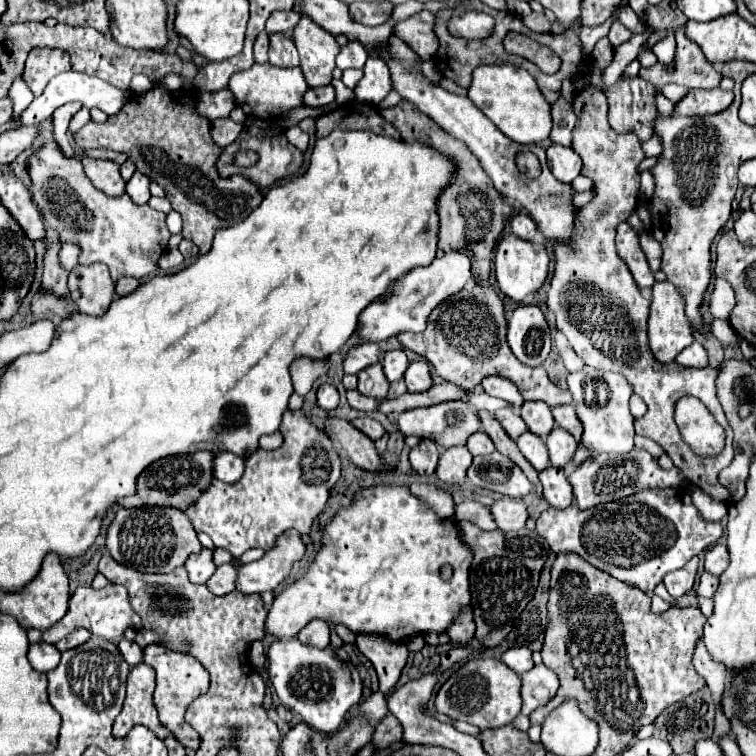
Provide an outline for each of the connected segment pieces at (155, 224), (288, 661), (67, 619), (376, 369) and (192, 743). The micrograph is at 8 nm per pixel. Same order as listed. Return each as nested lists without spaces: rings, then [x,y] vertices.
[[[54,140],[44,142],[30,158],[28,158],[28,176],[32,180],[30,192],[36,208],[42,212],[42,220],[58,232],[58,238],[62,244],[78,244],[82,248],[78,262],[80,264],[92,264],[92,262],[104,262],[110,268],[110,276],[116,282],[122,276],[132,278],[144,278],[158,270],[158,258],[168,246],[170,230],[166,228],[166,214],[150,208],[148,204],[136,206],[128,194],[120,198],[112,198],[102,194],[98,188],[92,186],[92,182],[86,178],[82,164],[78,158],[68,158],[64,152],[60,152],[58,144]]]
[[[296,638],[274,640],[268,650],[268,672],[280,702],[302,716],[312,728],[332,734],[344,722],[348,710],[360,702],[362,680],[352,662],[340,660],[332,648],[312,648]]]
[[[108,584],[102,590],[94,590],[90,586],[78,586],[76,592],[70,598],[70,608],[68,608],[66,616],[58,624],[54,624],[50,630],[46,630],[42,634],[42,640],[50,642],[50,644],[56,644],[58,640],[66,638],[76,628],[86,628],[94,636],[100,636],[100,638],[106,638],[106,640],[120,640],[124,636],[126,628],[141,629],[141,618],[138,618],[138,614],[130,608],[128,592],[126,592],[124,586]]]
[[[370,364],[368,368],[360,370],[356,376],[358,376],[358,392],[362,392],[364,396],[386,398],[388,380],[386,380],[380,364]]]
[[[150,644],[144,648],[144,662],[156,670],[156,690],[154,690],[154,704],[164,728],[168,728],[186,748],[198,748],[198,732],[190,728],[184,720],[184,712],[188,704],[208,690],[208,672],[204,666],[190,654],[180,654],[162,648],[160,644]]]

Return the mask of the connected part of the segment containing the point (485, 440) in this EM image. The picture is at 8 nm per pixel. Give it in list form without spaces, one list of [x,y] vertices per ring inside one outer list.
[[[476,432],[468,438],[466,448],[472,452],[472,456],[486,456],[490,452],[494,452],[494,442],[486,436],[486,432]]]

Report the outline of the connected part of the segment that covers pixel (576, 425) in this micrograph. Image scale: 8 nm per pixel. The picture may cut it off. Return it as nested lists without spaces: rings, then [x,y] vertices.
[[[564,404],[564,406],[552,408],[552,416],[554,416],[554,420],[556,420],[558,426],[562,426],[562,428],[568,430],[576,440],[580,440],[582,422],[578,420],[578,416],[576,416],[576,412],[574,412],[574,404]]]

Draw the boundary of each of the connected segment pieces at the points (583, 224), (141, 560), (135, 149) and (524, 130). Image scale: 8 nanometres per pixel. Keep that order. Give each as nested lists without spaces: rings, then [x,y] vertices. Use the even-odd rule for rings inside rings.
[[[586,86],[582,92],[575,95],[572,106],[574,106],[574,112],[578,116],[578,122],[576,122],[574,132],[572,132],[572,150],[582,158],[582,174],[594,180],[596,198],[592,202],[588,202],[586,206],[582,206],[580,212],[578,212],[578,220],[576,220],[578,232],[574,236],[574,244],[572,246],[556,246],[556,270],[554,270],[554,276],[552,276],[552,282],[550,282],[550,292],[548,292],[546,304],[556,314],[556,328],[568,338],[574,352],[588,366],[598,368],[598,370],[620,372],[628,380],[628,384],[634,388],[634,394],[638,394],[646,402],[646,406],[648,406],[646,416],[634,420],[636,434],[648,436],[654,442],[658,442],[664,448],[664,452],[672,458],[674,466],[686,478],[692,478],[692,484],[696,484],[700,490],[704,490],[712,500],[728,502],[730,492],[728,492],[728,488],[724,488],[718,482],[718,472],[732,462],[734,448],[732,448],[732,428],[728,426],[726,416],[722,412],[722,406],[716,398],[714,380],[718,376],[718,370],[710,368],[710,366],[706,366],[706,368],[684,368],[676,362],[674,364],[658,364],[658,360],[654,360],[654,354],[648,348],[648,336],[646,336],[650,302],[640,296],[638,286],[636,286],[634,278],[630,276],[630,270],[618,258],[616,248],[614,248],[616,226],[620,222],[624,222],[630,216],[630,212],[636,208],[636,198],[638,198],[638,188],[640,188],[640,176],[636,172],[636,166],[644,158],[644,152],[642,152],[640,142],[634,134],[618,134],[610,128],[606,94],[598,86]],[[684,394],[692,394],[698,400],[702,400],[702,404],[712,412],[716,422],[726,430],[726,448],[722,450],[722,454],[718,454],[714,458],[694,456],[694,452],[690,452],[690,448],[680,438],[680,432],[674,424],[674,402]]]
[[[150,506],[150,508],[120,508],[116,512],[114,522],[108,528],[106,548],[116,562],[126,564],[134,570],[154,574],[154,572],[172,572],[174,568],[182,566],[192,552],[198,552],[202,548],[202,544],[198,542],[196,532],[192,532],[192,524],[182,510]]]
[[[156,84],[152,90],[132,96],[126,102],[126,106],[122,108],[122,112],[118,112],[116,116],[110,116],[104,124],[98,124],[98,122],[86,124],[78,134],[74,134],[74,140],[82,150],[100,146],[100,148],[116,150],[116,152],[126,152],[128,158],[136,164],[136,168],[142,174],[146,174],[150,180],[158,182],[164,188],[166,198],[170,200],[172,208],[182,214],[184,238],[192,240],[200,248],[200,254],[206,254],[210,250],[214,234],[220,228],[228,228],[228,226],[242,222],[262,202],[260,190],[246,178],[232,176],[232,178],[224,180],[218,176],[214,164],[216,164],[222,148],[216,146],[214,140],[210,138],[210,122],[196,112],[190,90],[168,92],[162,84]]]
[[[478,66],[472,74],[468,98],[496,124],[496,128],[514,142],[536,144],[548,138],[552,130],[550,104],[544,100],[534,78],[516,66]]]

